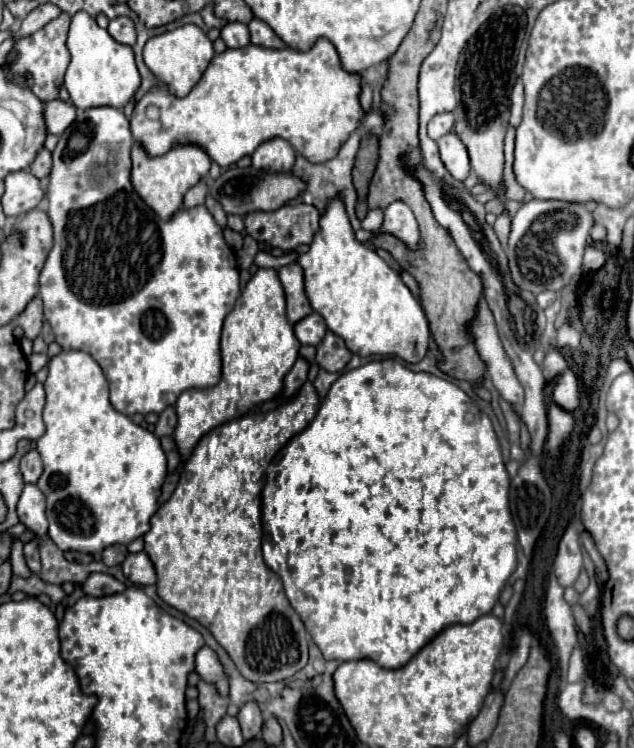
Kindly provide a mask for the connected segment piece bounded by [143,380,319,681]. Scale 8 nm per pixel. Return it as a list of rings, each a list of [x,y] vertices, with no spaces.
[[[311,381],[301,387],[299,395],[285,403],[285,405],[279,405],[275,407],[273,411],[267,411],[267,413],[253,413],[253,415],[245,415],[245,417],[239,417],[239,419],[233,419],[229,423],[223,423],[219,427],[215,427],[211,433],[207,433],[193,449],[193,453],[189,455],[189,459],[183,463],[183,469],[181,469],[181,477],[179,477],[179,483],[171,495],[171,499],[167,503],[163,503],[155,515],[151,517],[151,529],[143,535],[145,539],[145,551],[149,553],[155,569],[157,569],[157,593],[159,597],[169,603],[171,607],[183,611],[185,615],[197,619],[203,627],[207,627],[213,637],[225,647],[225,651],[231,655],[233,663],[237,665],[237,669],[241,671],[241,675],[249,681],[279,681],[279,679],[289,679],[291,675],[295,675],[295,671],[303,669],[305,663],[307,663],[307,631],[299,619],[299,615],[295,613],[295,609],[289,605],[285,593],[283,593],[283,583],[279,579],[279,575],[275,571],[271,571],[265,561],[263,561],[263,553],[261,553],[261,491],[263,491],[263,485],[265,485],[265,473],[267,473],[267,467],[271,465],[273,457],[277,455],[277,451],[291,439],[295,437],[299,431],[303,431],[311,419],[315,417],[317,413],[317,405],[319,405],[319,395],[313,387]]]

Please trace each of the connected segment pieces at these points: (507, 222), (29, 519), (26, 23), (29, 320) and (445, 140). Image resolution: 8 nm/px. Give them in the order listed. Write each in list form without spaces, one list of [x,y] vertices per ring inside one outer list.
[[[499,215],[497,217],[497,221],[495,221],[495,233],[497,233],[497,237],[499,237],[499,241],[503,243],[503,245],[507,245],[507,235],[509,235],[509,227],[511,227],[511,219],[507,217],[507,215]]]
[[[25,485],[21,499],[17,503],[17,515],[19,521],[35,535],[35,539],[41,539],[47,535],[47,517],[45,517],[45,495],[39,491],[37,485]]]
[[[43,3],[39,7],[35,7],[19,25],[19,29],[13,33],[15,39],[21,39],[21,37],[27,37],[27,35],[33,35],[35,31],[39,31],[41,27],[45,27],[49,21],[57,19],[61,15],[61,9],[53,3]]]
[[[35,297],[29,305],[27,311],[23,311],[23,315],[17,317],[15,325],[19,325],[23,329],[23,335],[29,341],[35,341],[41,333],[41,325],[43,325],[43,303],[39,297]]]
[[[451,131],[447,135],[443,135],[439,141],[439,153],[441,153],[441,161],[445,165],[445,169],[455,177],[455,179],[463,179],[469,175],[469,155],[467,149],[463,147],[461,139]]]

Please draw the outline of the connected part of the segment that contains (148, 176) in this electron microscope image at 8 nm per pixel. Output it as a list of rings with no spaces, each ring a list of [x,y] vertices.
[[[135,143],[133,151],[131,151],[131,161],[133,161],[133,167],[131,167],[133,189],[163,221],[171,219],[183,207],[183,195],[187,193],[187,189],[191,189],[195,183],[199,183],[199,179],[203,175],[207,175],[209,167],[211,167],[209,155],[195,145],[181,145],[161,157],[149,157],[143,151],[143,147],[139,147],[139,143]]]

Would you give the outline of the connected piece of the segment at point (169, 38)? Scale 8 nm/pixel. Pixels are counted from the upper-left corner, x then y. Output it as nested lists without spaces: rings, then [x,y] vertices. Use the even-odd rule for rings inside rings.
[[[193,23],[181,25],[173,31],[161,33],[161,35],[155,35],[143,47],[145,65],[155,73],[155,77],[159,81],[169,85],[169,89],[179,97],[187,95],[191,91],[191,87],[201,79],[201,75],[207,69],[213,55],[215,55],[213,53],[213,43],[205,35],[205,31],[197,25],[193,25]]]

